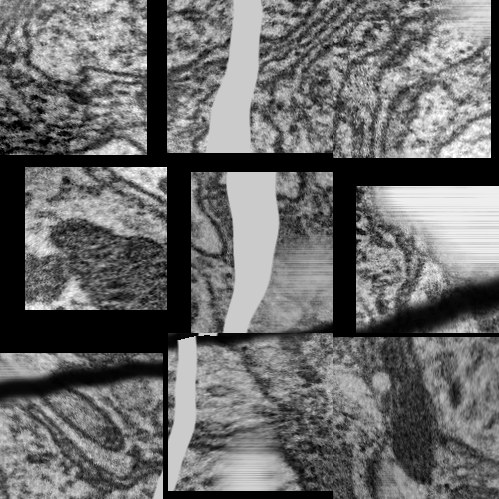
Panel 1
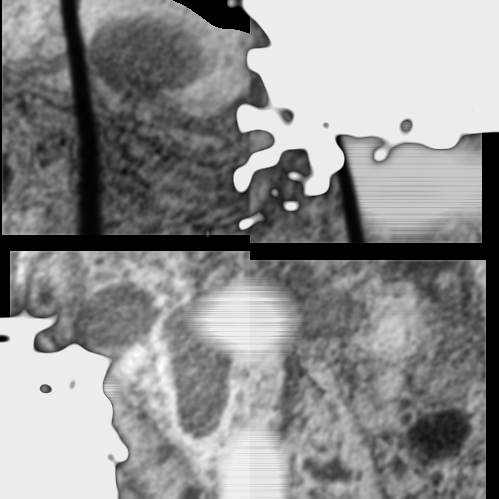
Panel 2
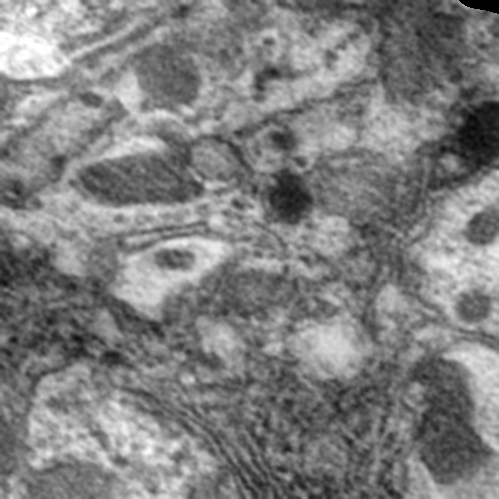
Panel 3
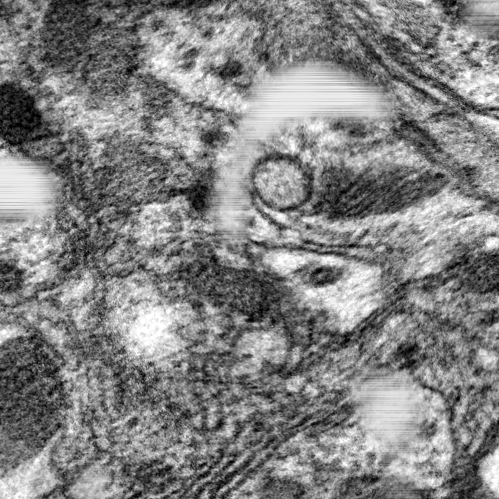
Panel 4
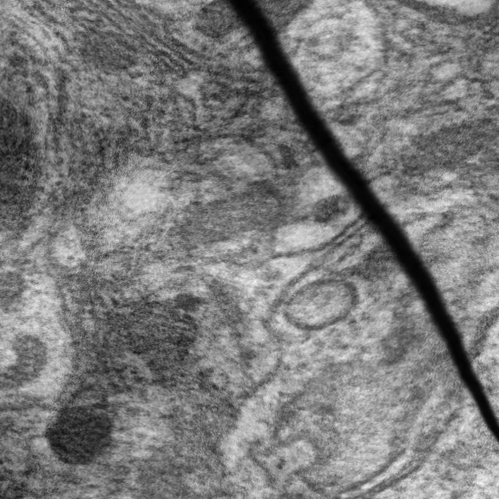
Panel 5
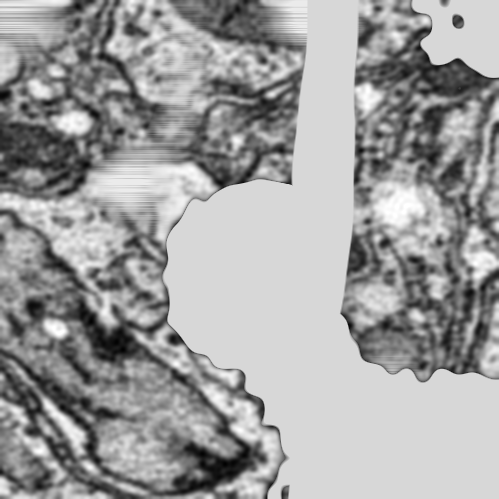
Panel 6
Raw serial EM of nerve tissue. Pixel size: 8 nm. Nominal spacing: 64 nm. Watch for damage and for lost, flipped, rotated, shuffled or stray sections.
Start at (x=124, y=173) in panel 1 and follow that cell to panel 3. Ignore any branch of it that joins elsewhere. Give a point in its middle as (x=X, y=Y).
(x=144, y=280)

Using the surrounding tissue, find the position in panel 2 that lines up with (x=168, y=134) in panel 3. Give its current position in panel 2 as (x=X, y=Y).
(x=181, y=324)

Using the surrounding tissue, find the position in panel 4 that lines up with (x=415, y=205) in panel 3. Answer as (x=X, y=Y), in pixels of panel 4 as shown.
(x=80, y=192)

